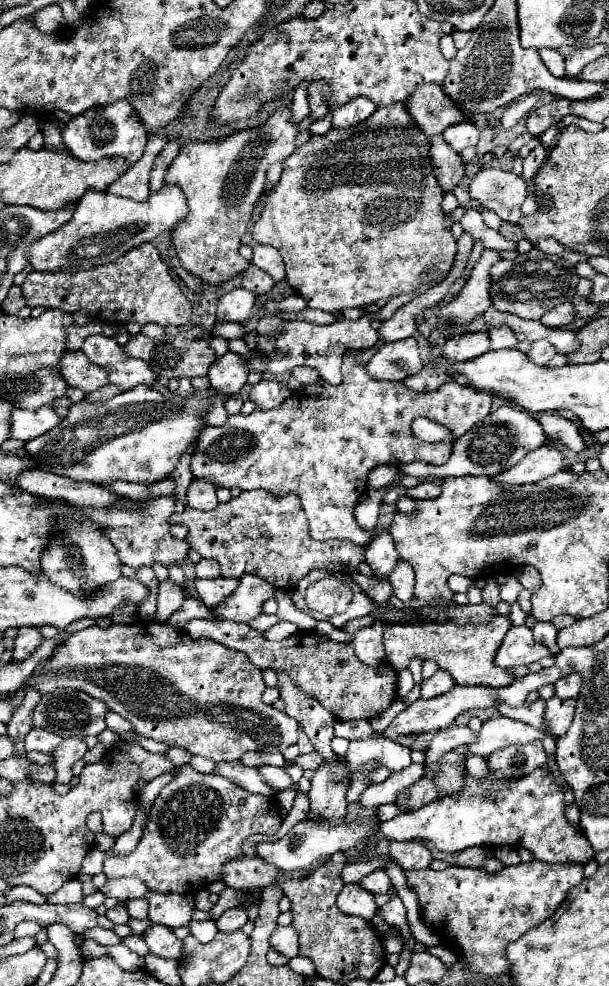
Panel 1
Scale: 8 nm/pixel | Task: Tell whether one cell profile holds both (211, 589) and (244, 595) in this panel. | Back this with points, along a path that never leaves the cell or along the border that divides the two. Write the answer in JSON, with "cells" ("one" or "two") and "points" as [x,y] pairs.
{"cells":"two","points":[[209,610],[223,603],[223,600],[228,599],[229,596],[232,596],[233,592],[238,588],[239,580]]}

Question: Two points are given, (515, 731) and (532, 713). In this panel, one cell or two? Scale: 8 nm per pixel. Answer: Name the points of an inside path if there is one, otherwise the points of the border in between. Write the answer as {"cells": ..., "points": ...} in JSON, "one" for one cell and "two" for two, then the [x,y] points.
{"cells":"two","points":[[501,716],[512,718],[513,720],[524,722],[525,724],[530,724],[533,728],[538,728],[540,731],[548,733]]}

